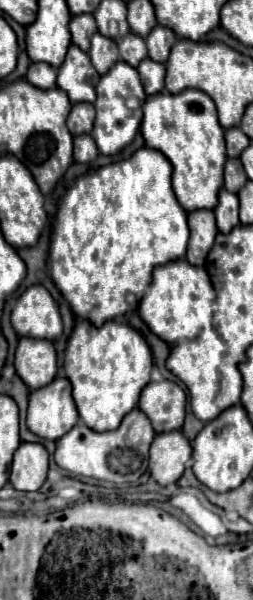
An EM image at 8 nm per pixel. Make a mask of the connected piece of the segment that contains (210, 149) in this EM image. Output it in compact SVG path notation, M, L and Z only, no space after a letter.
M182 90L178 94L158 92L146 96L144 118L140 132L148 148L162 152L174 166L172 186L180 206L190 210L214 208L218 202L218 190L222 188L222 170L226 162L224 128L218 124L214 100L202 90Z

